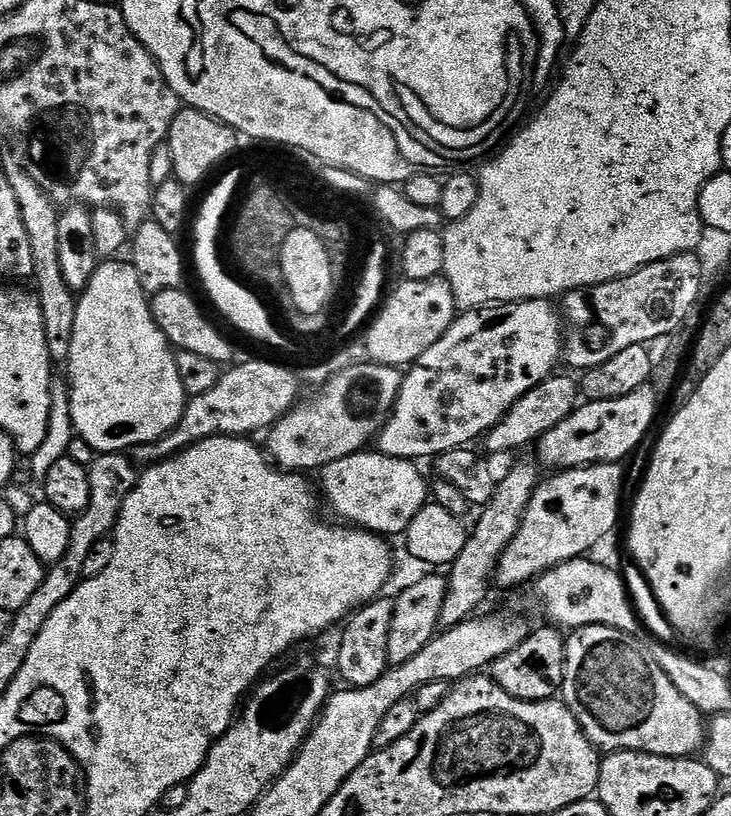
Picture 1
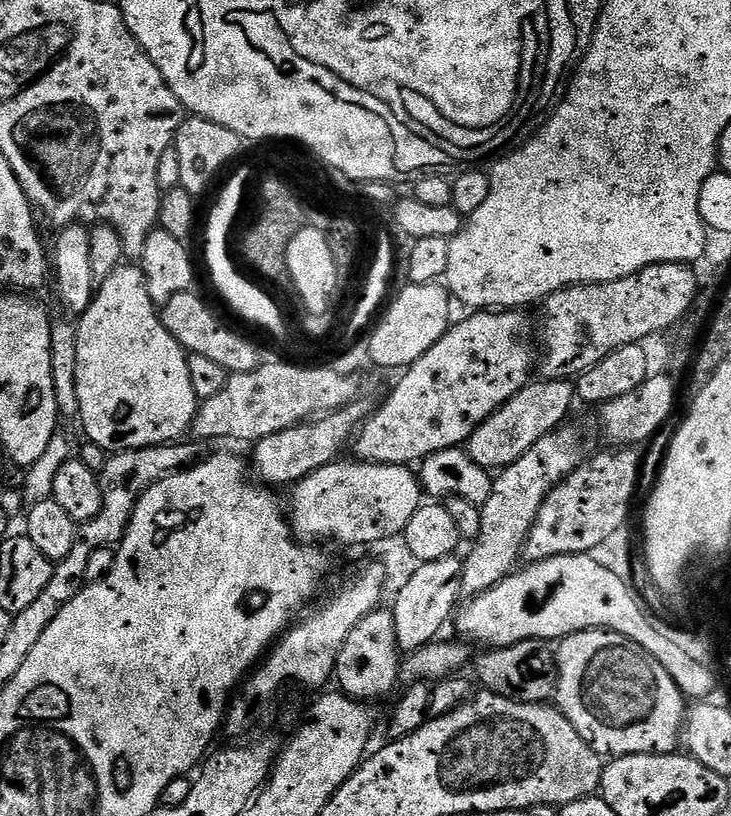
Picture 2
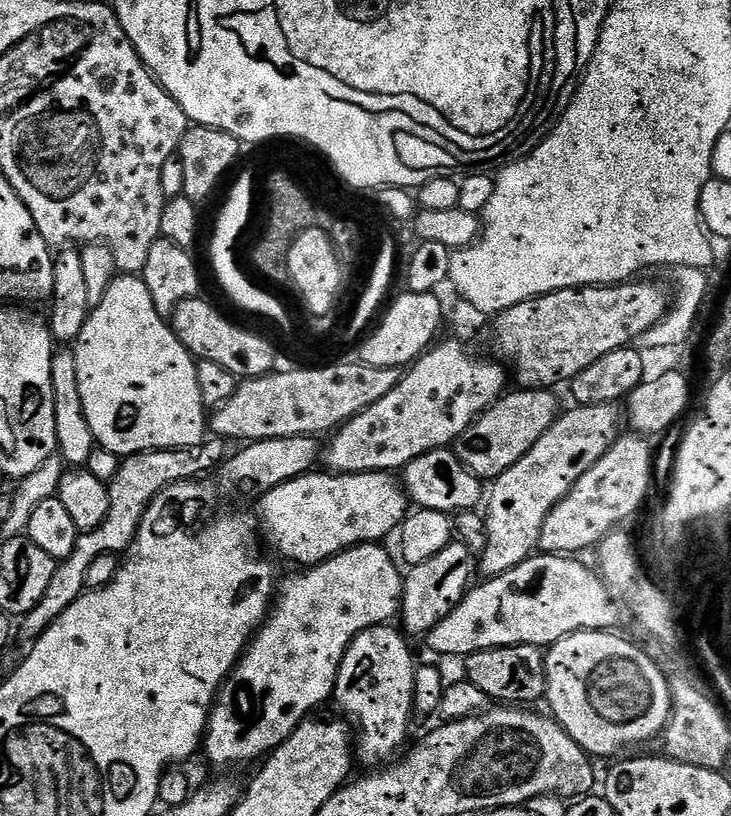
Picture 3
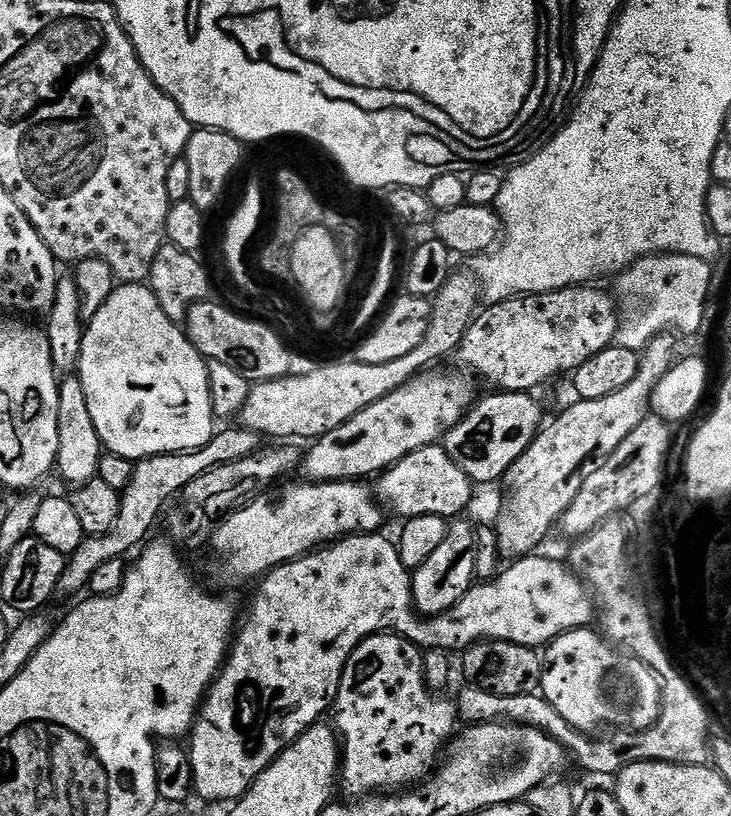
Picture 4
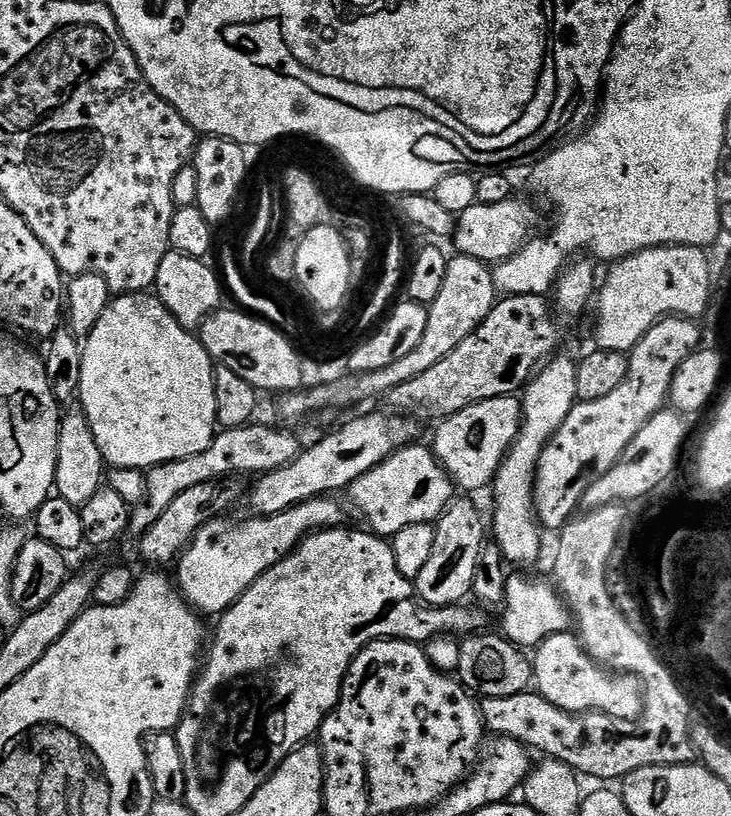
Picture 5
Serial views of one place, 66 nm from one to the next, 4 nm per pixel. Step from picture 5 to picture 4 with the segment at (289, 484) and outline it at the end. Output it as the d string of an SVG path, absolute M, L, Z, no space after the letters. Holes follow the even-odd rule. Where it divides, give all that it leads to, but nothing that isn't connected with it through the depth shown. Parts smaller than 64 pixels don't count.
M425 370L419 376L415 376L410 383L394 390L394 394L386 394L374 406L366 406L354 418L350 418L340 428L330 430L326 435L319 437L311 445L309 452L302 456L303 479L308 482L325 484L326 482L338 482L339 480L363 481L364 476L375 477L385 468L393 468L399 460L406 458L414 450L422 450L431 444L440 444L444 439L444 433L458 422L462 422L469 408L477 403L476 388L473 381L467 375L459 376L456 372L436 372L440 370Z

